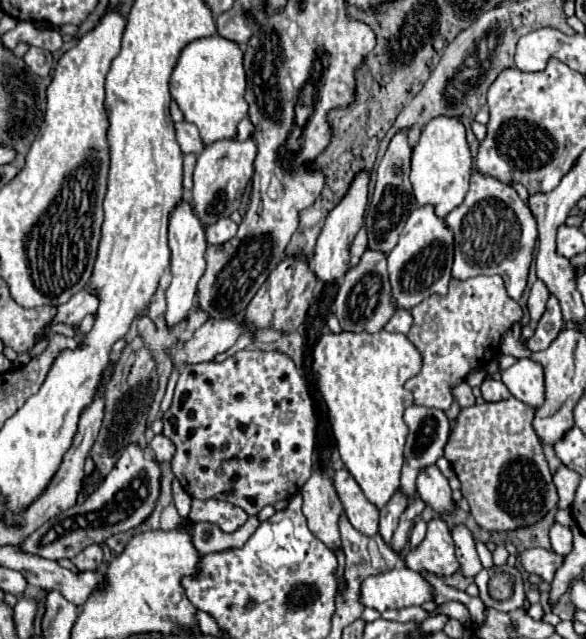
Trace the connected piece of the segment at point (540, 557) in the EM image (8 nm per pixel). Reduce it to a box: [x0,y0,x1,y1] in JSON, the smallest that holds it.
[506,545,564,583]

